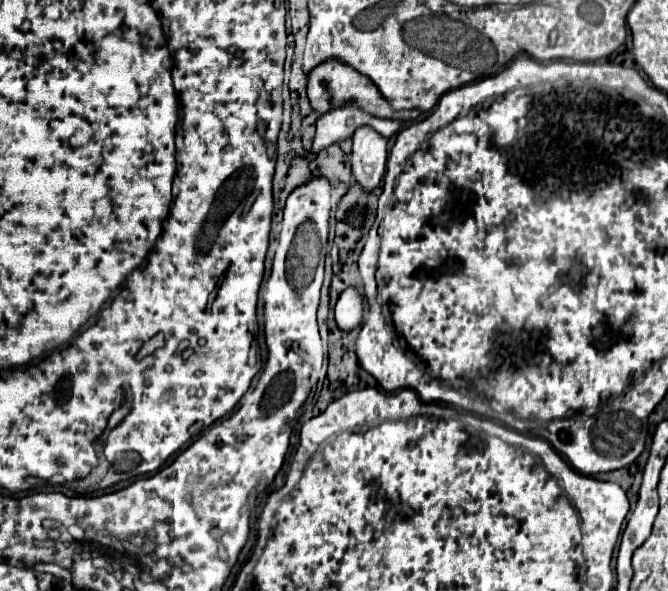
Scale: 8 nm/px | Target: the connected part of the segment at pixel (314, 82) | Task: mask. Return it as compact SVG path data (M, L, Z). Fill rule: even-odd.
M321 63L319 67L315 67L309 79L309 85L307 85L307 95L309 95L311 107L317 113L317 117L325 115L331 107L339 107L343 103L355 103L359 109L363 109L365 113L373 117L397 119L397 121L407 121L407 123L419 117L419 111L407 111L407 117L401 117L405 111L391 111L391 105L387 105L387 101L379 95L379 89L373 83L369 83L365 75L359 75L357 71L343 67L343 63Z

